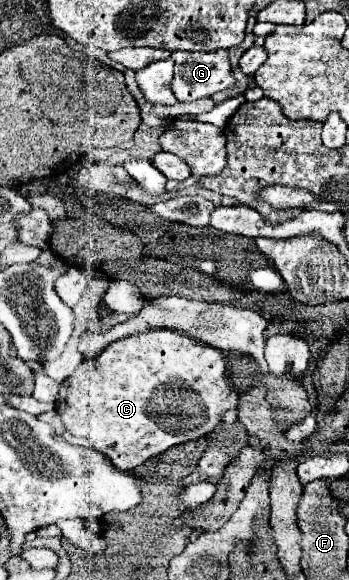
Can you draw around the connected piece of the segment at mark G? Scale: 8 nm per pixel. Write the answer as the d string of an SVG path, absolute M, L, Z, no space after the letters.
M223 48L213 50L213 52L171 52L171 58L175 62L175 76L173 76L171 88L173 88L173 94L177 96L177 100L181 100L181 102L209 98L215 92L221 92L235 84L229 54Z

